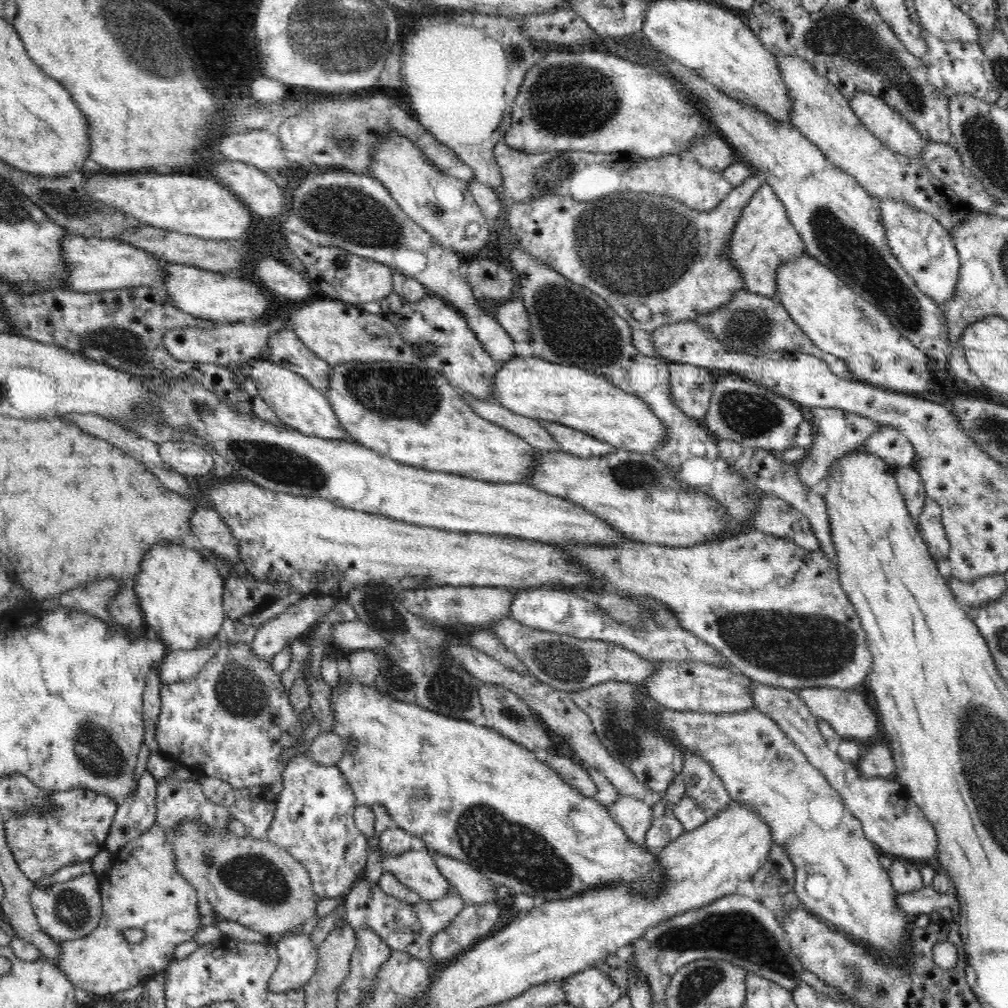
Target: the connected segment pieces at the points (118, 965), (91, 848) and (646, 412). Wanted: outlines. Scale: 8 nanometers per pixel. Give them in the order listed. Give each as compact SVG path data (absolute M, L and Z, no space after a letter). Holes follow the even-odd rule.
M156 821L148 832L128 842L114 855L112 866L99 877L103 902L101 923L86 937L61 943L60 958L55 961L75 988L84 989L91 995L114 994L131 989L142 981L146 982L156 972L166 970L174 957L175 947L194 940L194 935L202 928L197 890L176 872L173 850L174 845L167 839L164 827ZM134 928L145 933L141 943L130 943L122 935L123 930Z
M84 788L48 793L50 808L44 812L10 812L6 838L19 869L33 883L52 876L64 866L93 859L105 842L119 802L106 794Z
M516 355L499 364L491 394L514 414L558 422L607 442L615 449L651 454L667 435L663 422L633 394L614 386L602 375L544 359Z

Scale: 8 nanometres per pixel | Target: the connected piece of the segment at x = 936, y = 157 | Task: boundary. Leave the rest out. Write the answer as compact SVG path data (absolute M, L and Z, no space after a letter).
M953 140L948 144L928 141L917 157L925 162L932 176L942 181L944 188L951 192L958 203L982 214L996 216L995 207L1000 205L996 203L998 199L986 193L982 183L976 179L976 174L964 167Z

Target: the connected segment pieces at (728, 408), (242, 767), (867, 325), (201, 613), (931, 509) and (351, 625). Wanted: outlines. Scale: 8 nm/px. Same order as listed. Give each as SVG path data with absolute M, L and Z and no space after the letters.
M722 372L713 384L712 396L702 424L720 440L731 440L754 451L781 453L794 448L798 425L804 421L800 408L793 401L743 379L734 372Z
M222 637L221 646L216 657L201 670L195 678L188 681L164 685L160 688L161 697L161 712L158 725L155 730L155 739L159 744L159 753L184 767L188 767L191 771L197 774L212 776L213 778L228 782L235 790L256 788L259 785L270 786L281 781L281 774L287 764L280 761L282 751L287 751L292 755L292 748L297 745L303 733L302 722L299 719L300 714L297 714L293 706L290 704L290 693L287 694L282 682L281 676L277 675L272 667L272 662L266 663L262 659L256 659L256 655L252 652L252 644L250 642L240 642L238 645L232 645L227 637Z
M806 252L780 263L775 270L775 281L777 291L774 297L784 305L792 320L820 350L841 358L855 380L905 394L934 388L930 358L916 348L888 317L812 255Z
M164 541L161 543L156 543L151 546L150 550L147 550L143 554L143 557L140 561L140 572L137 574L137 577L134 581L134 590L137 594L140 610L142 611L144 620L145 620L145 632L150 634L150 636L161 639L164 645L167 647L168 651L186 651L186 650L200 650L200 648L206 648L208 643L212 640L212 637L215 637L222 631L221 626L223 625L223 620L225 617L225 610L223 607L223 592L224 592L224 579L220 576L218 569L214 566L212 562L212 557L208 556L205 552L201 554L200 552L187 548L182 545L182 543L172 543L170 541Z
M926 497L918 528L934 558L947 559L950 543L941 523L941 508L936 499Z
M359 619L335 624L331 628L331 635L333 646L341 650L372 649L380 652L380 650L388 648L389 643L384 640L384 637L379 632L372 630Z

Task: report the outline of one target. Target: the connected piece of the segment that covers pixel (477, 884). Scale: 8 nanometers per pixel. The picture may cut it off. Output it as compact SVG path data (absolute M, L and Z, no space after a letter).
M429 851L439 871L463 898L464 905L492 904L499 900L496 897L495 884L473 866Z

